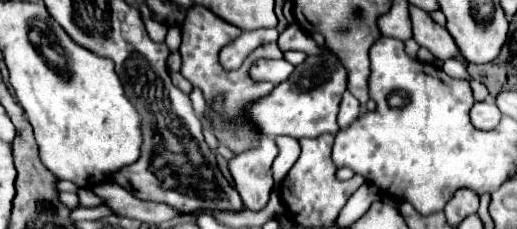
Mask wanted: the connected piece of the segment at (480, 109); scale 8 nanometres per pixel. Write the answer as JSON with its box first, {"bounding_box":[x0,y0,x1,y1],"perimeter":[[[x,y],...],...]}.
{"bounding_box":[471,101,501,131],"perimeter":[[[483,101],[483,103],[475,103],[471,109],[471,123],[481,129],[481,131],[491,131],[499,125],[501,121],[501,111],[497,109],[497,105],[493,101]]]}

